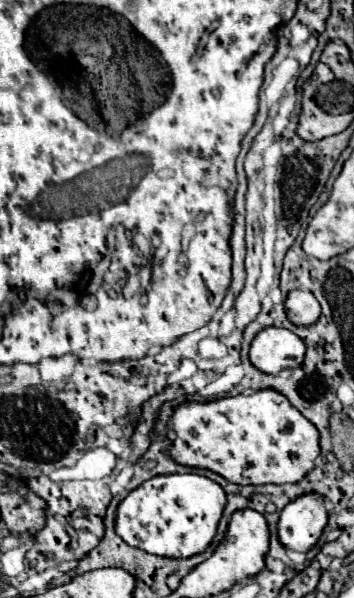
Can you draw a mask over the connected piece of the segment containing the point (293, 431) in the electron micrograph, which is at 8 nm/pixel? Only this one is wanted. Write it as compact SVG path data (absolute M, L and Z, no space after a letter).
M258 390L250 396L212 402L184 402L172 416L174 442L170 448L178 464L208 468L234 484L300 482L316 464L320 434L286 396L276 390Z

